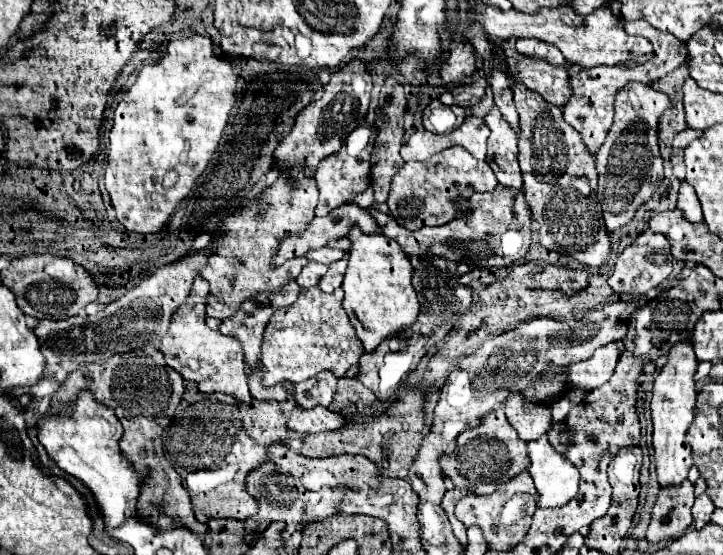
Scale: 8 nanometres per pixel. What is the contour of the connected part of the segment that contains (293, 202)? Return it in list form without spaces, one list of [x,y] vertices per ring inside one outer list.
[[[300,166],[290,170],[292,180],[278,178],[272,188],[268,186],[262,196],[250,202],[244,210],[234,212],[222,224],[226,232],[220,234],[214,256],[210,256],[208,264],[200,272],[202,278],[210,282],[208,296],[208,316],[226,320],[244,304],[244,300],[252,300],[252,296],[260,292],[280,292],[288,282],[296,280],[302,268],[308,264],[306,258],[286,260],[282,266],[274,266],[274,256],[278,252],[280,240],[294,232],[304,232],[314,218],[314,208],[318,204],[318,188],[312,176]]]

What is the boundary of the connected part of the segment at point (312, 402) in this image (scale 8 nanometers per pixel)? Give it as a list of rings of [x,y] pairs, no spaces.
[[[318,372],[306,382],[294,384],[296,404],[306,410],[314,406],[330,406],[334,392],[336,392],[336,376],[332,372]]]

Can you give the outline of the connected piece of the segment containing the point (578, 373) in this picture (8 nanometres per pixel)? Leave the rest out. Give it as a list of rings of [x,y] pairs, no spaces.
[[[606,344],[606,346],[598,348],[588,360],[568,364],[568,368],[556,368],[554,364],[548,364],[544,374],[560,374],[560,376],[568,374],[564,392],[568,392],[570,388],[582,388],[582,390],[590,392],[590,390],[602,386],[612,376],[616,362],[618,362],[616,346]]]

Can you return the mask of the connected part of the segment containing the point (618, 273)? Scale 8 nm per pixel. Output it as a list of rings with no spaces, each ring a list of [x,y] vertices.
[[[646,230],[638,234],[638,238],[622,250],[614,264],[614,272],[608,278],[608,284],[618,294],[632,294],[642,296],[648,290],[660,286],[672,272],[672,254],[670,254],[670,242],[664,238],[664,234],[656,234],[652,230]]]

